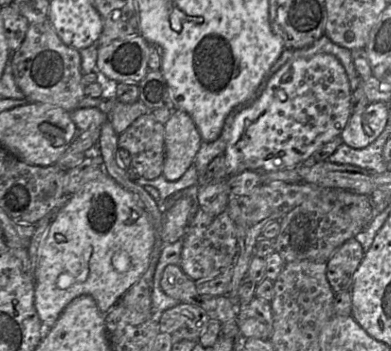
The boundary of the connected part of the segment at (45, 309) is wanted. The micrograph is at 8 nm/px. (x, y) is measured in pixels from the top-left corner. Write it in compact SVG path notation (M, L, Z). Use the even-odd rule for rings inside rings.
M104 167L104 172L101 172L101 174L97 177L97 179L94 179L92 181L89 181L82 189L80 189L77 193L75 193L73 196L71 196L71 198L69 199L69 201L63 206L63 208L56 214L56 216L53 218L50 227L49 227L49 231L45 237L45 239L43 240L43 243L41 245L40 251L39 251L39 258L38 258L38 264L35 270L35 276L34 276L34 281L35 281L35 289L34 289L34 305L36 308L36 311L38 313L38 316L40 318L41 323L43 324L43 326L45 326L46 328L50 329L58 320L58 318L60 317L61 313L64 311L64 309L67 307L67 305L73 301L75 298L81 296L81 295L89 295L91 296L95 302L96 305L99 309L99 311L102 314L107 314L112 307L119 302L120 298L136 283L138 282L138 280L141 278L141 276L145 273L145 271L147 270L148 266L149 266L149 259L150 259L150 254L151 251L153 249L155 243L155 230L152 226L152 224L150 223L150 220L148 218L148 215L146 213L146 211L144 210L144 208L140 205L139 201L137 200L137 198L135 198L135 196L130 193L129 191L125 190L122 186L120 186L114 179L112 179L106 172L105 172L105 167Z

